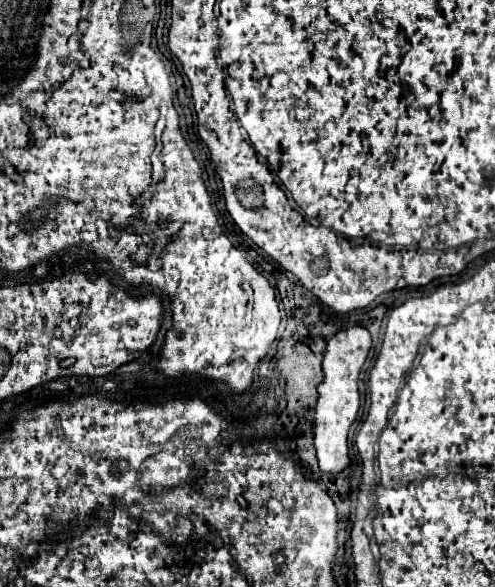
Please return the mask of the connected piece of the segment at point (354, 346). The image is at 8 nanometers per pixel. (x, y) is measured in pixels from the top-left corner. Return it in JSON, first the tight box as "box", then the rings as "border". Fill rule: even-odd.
{"box":[315,327,371,475],"border":[[[365,327],[343,329],[335,337],[331,337],[327,343],[327,351],[323,357],[325,379],[319,387],[319,401],[317,401],[317,413],[315,413],[315,449],[317,449],[321,473],[339,475],[343,469],[351,465],[347,433],[351,423],[357,417],[357,409],[359,409],[357,381],[359,381],[359,371],[367,359],[369,347],[371,347],[371,335]]]}

